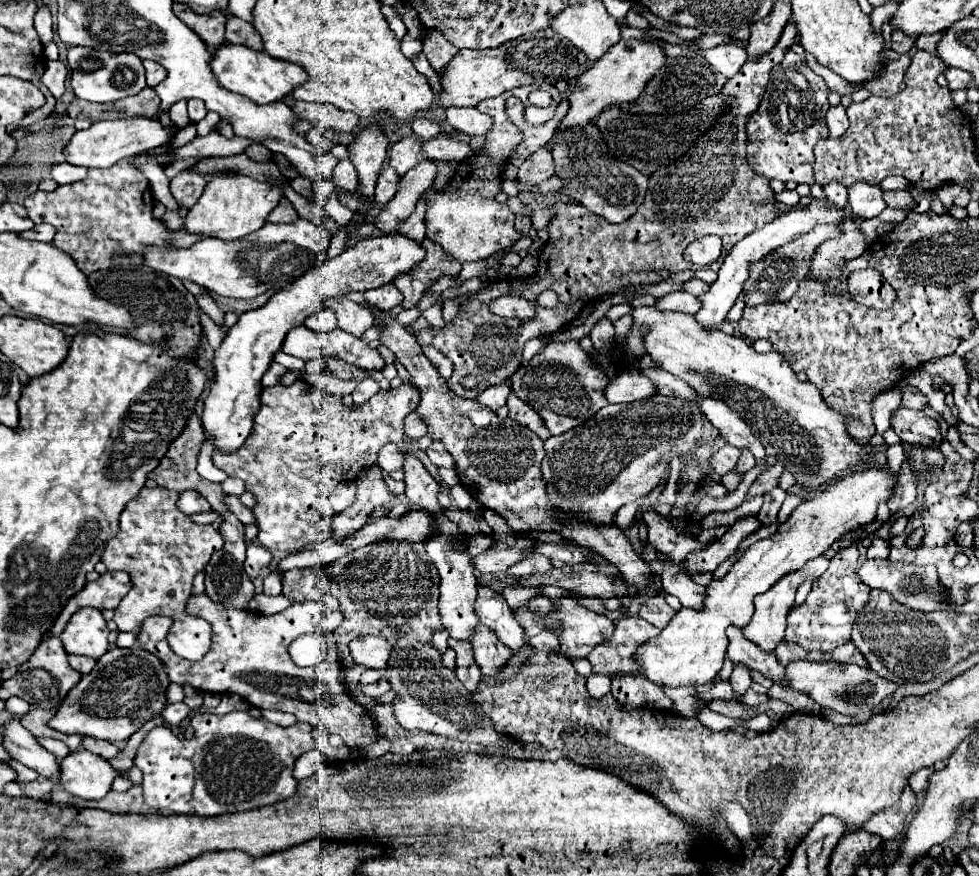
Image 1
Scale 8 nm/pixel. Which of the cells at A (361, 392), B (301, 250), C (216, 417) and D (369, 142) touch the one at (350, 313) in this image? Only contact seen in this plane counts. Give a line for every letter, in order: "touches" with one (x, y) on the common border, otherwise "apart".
A: apart
B: apart
C: touches (333, 297)
D: apart

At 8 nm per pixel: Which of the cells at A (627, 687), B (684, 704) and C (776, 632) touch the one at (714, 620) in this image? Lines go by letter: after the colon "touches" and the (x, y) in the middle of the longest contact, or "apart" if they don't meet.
A: touches (652, 681)
B: touches (685, 685)
C: touches (764, 593)

